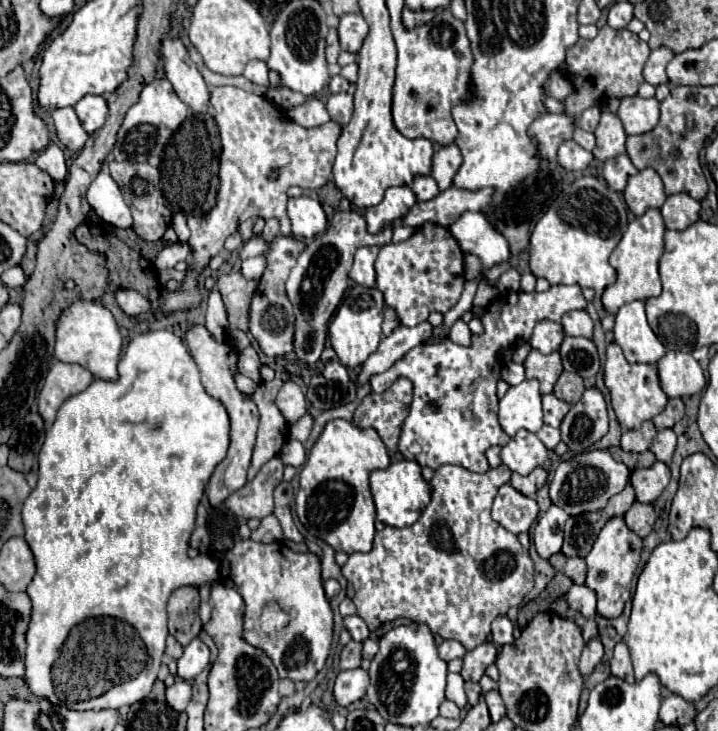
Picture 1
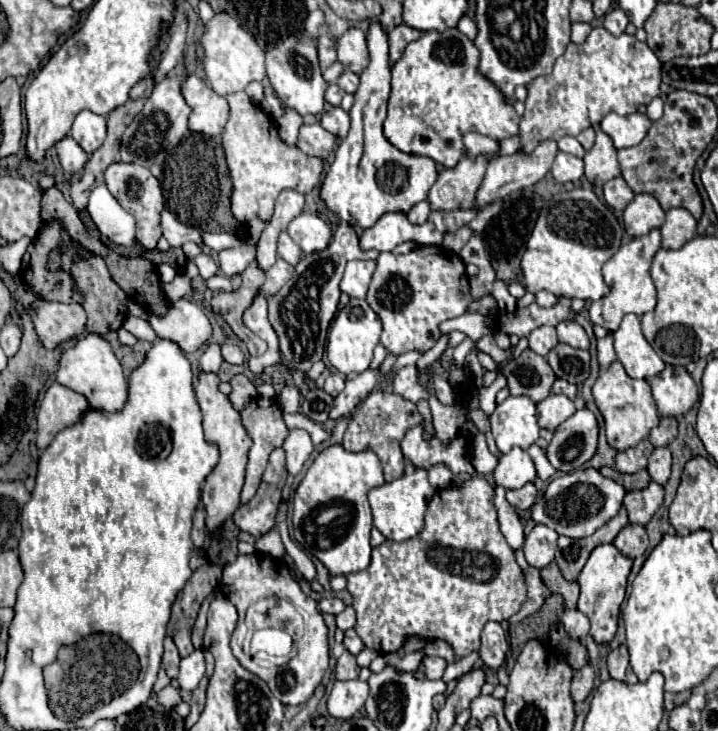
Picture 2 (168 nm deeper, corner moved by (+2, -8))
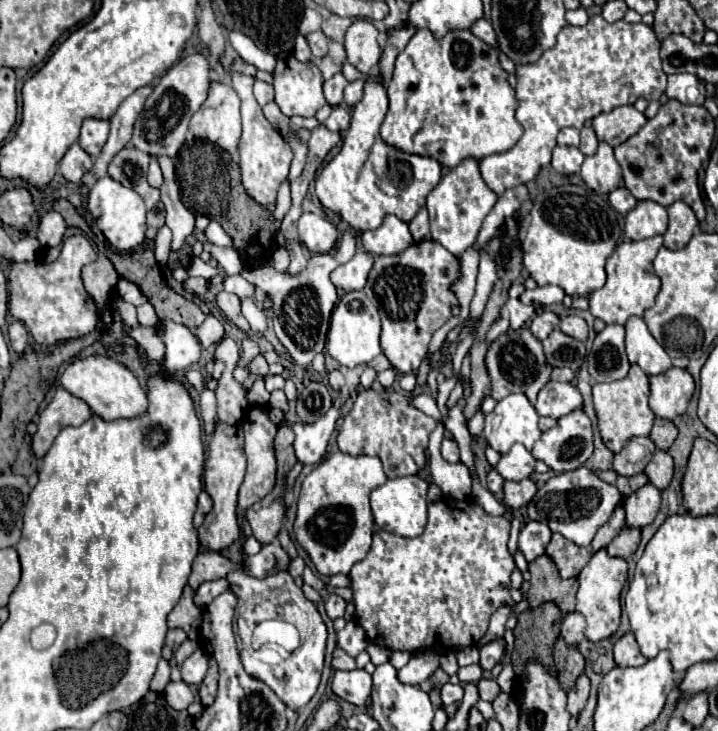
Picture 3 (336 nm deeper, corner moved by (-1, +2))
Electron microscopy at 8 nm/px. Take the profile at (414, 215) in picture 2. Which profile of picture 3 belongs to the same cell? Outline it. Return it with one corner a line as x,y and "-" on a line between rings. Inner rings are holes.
422,207
418,211
418,215
408,223
410,227
410,233
414,237
414,241
424,241
424,239
430,239
430,227
428,227
428,213
426,213
426,207

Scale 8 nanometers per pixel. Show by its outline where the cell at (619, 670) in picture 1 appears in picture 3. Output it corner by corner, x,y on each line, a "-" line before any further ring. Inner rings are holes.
628,631
624,637
620,637
614,645
614,659
616,665
620,667
640,667
644,665
648,659
640,653
636,637
632,631

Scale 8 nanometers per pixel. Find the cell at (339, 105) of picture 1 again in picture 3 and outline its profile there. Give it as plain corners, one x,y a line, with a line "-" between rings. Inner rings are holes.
338,105
332,109
332,115
324,121
330,131
346,131
350,125
350,109
346,105

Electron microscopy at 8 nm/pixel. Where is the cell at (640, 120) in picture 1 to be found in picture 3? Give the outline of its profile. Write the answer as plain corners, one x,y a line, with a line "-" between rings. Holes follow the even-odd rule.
634,105
616,107
610,113
602,113
592,119
592,129
600,141
606,141
610,147
624,143
628,137
636,135
646,123
646,117
636,111

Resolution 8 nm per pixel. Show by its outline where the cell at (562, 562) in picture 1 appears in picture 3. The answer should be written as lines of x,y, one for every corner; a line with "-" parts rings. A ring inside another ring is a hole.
540,555
536,561
530,563
530,591
526,593
526,599
530,607
538,607
540,603
552,601
560,607
562,613
572,613
576,605
576,591
578,581
576,579
562,579
558,575
558,569
554,561
548,555

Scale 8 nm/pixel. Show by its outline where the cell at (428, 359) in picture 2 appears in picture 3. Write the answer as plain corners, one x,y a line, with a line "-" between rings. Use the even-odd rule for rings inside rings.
444,439
444,441
442,441
442,457
444,457
444,461
448,461
448,463
458,463
458,461
460,461
456,441
450,441
450,439

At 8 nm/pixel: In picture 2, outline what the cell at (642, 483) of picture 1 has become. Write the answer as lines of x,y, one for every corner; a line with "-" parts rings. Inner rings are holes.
653,481
641,491
629,491
623,499
623,505
629,511
629,523
647,525
653,513
663,503
663,495
665,495
663,485
653,483

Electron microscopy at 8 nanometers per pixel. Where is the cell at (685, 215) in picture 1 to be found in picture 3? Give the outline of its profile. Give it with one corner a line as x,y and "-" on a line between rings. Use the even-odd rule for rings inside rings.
676,201
668,207
668,219
670,223
664,235
664,247
682,249
684,245
688,245
690,237
696,233
694,229
698,227
698,219
684,201

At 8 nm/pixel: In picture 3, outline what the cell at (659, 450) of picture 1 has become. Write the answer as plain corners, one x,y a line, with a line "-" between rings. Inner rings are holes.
656,451
652,461
646,465
644,473
648,475
648,483
652,483
656,489
660,489
660,491
666,489
674,475
672,457
666,451

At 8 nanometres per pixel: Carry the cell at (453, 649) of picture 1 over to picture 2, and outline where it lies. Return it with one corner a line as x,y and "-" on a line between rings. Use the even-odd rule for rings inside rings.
425,657
423,665
425,665
425,677
427,679
441,679
441,675
447,667
447,661
443,657

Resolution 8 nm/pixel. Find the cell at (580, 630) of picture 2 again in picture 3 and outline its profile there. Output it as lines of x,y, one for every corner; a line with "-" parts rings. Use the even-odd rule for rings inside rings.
568,613
562,621
560,637
566,641
566,645
576,647
584,639
584,629
586,629
586,619
580,613

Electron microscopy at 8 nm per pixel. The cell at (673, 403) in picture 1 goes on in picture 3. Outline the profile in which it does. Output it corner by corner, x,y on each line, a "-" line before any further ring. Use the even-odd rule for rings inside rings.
656,419
654,421
654,427
650,431
650,439
654,441
656,449
662,449
662,451
668,451
670,445
674,443
678,435
678,429
672,421
666,421
666,419

